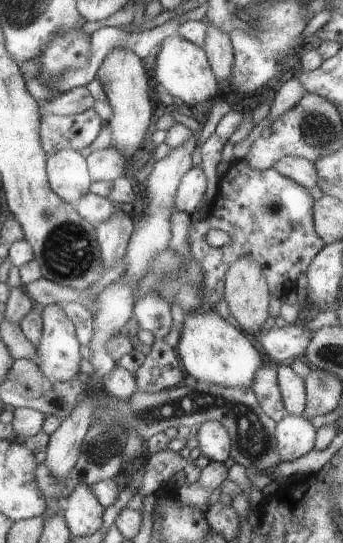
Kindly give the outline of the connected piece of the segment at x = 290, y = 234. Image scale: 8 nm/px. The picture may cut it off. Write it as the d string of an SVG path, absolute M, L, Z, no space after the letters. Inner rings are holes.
M244 159L231 161L227 171L218 178L218 193L211 202L206 216L196 222L190 219L190 229L186 237L192 259L200 265L200 271L202 271L200 297L203 305L213 309L214 305L223 298L225 271L230 267L230 263L234 263L242 255L250 255L256 261L265 277L270 297L280 299L286 294L293 296L297 275L305 273L313 257L325 245L314 231L313 203L314 199L310 196L309 189L280 175L274 168L252 169ZM210 229L226 231L230 237L230 243L222 247L208 245L204 238Z

